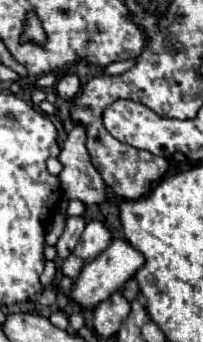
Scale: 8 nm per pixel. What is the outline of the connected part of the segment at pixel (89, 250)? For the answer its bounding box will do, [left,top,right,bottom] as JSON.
[73,219,111,261]

